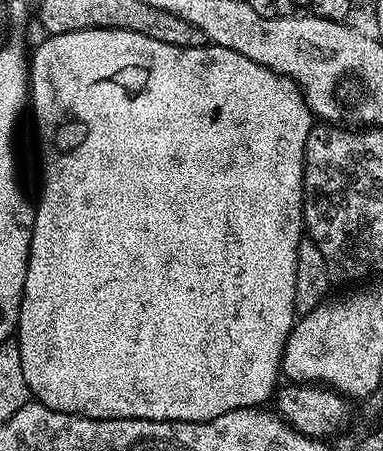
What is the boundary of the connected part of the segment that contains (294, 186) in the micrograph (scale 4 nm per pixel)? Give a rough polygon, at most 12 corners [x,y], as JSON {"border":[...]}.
{"border":[[237,50],[29,56],[17,343],[90,420],[276,395],[313,127]]}

